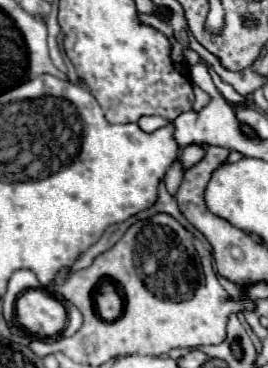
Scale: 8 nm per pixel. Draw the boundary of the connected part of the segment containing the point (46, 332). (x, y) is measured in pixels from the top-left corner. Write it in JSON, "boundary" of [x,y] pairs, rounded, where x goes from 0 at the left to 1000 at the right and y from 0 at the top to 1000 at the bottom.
{"boundary":[[[112,785],[67,807],[60,872],[134,916],[216,916],[246,883],[246,845],[172,791]]]}

